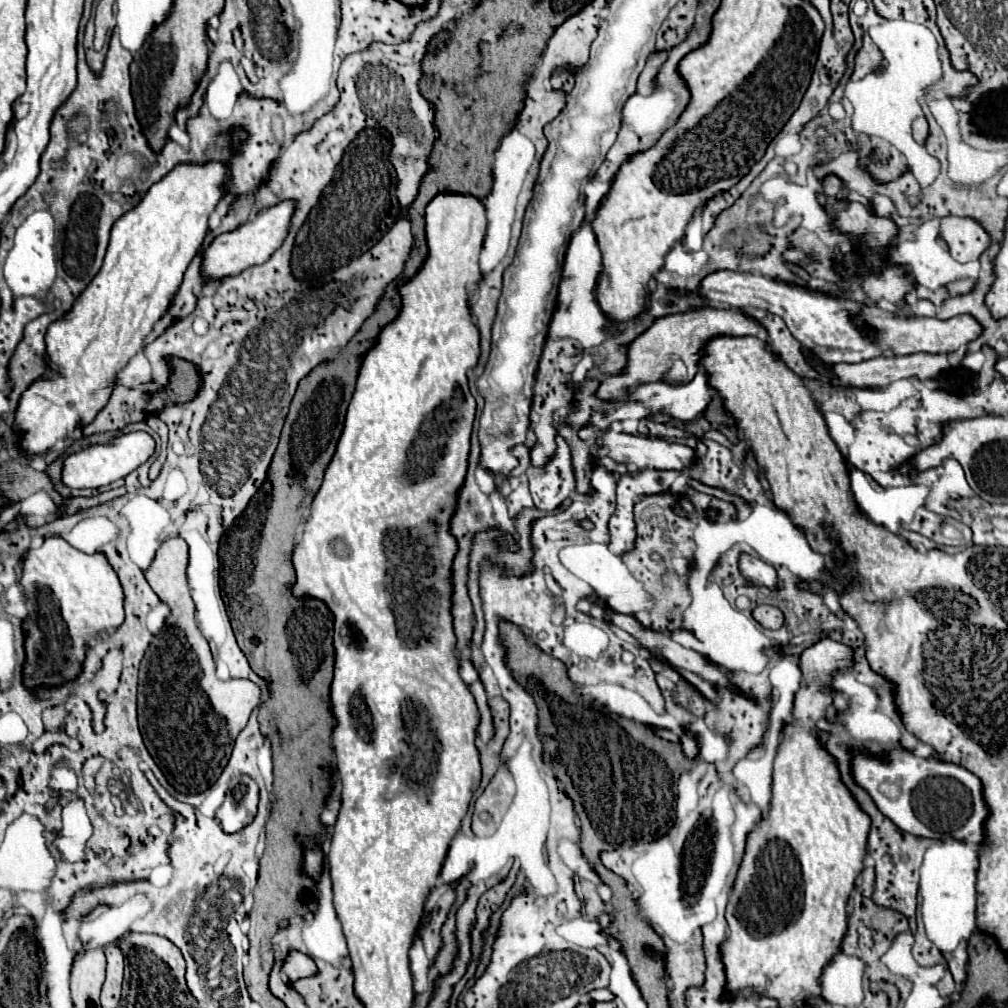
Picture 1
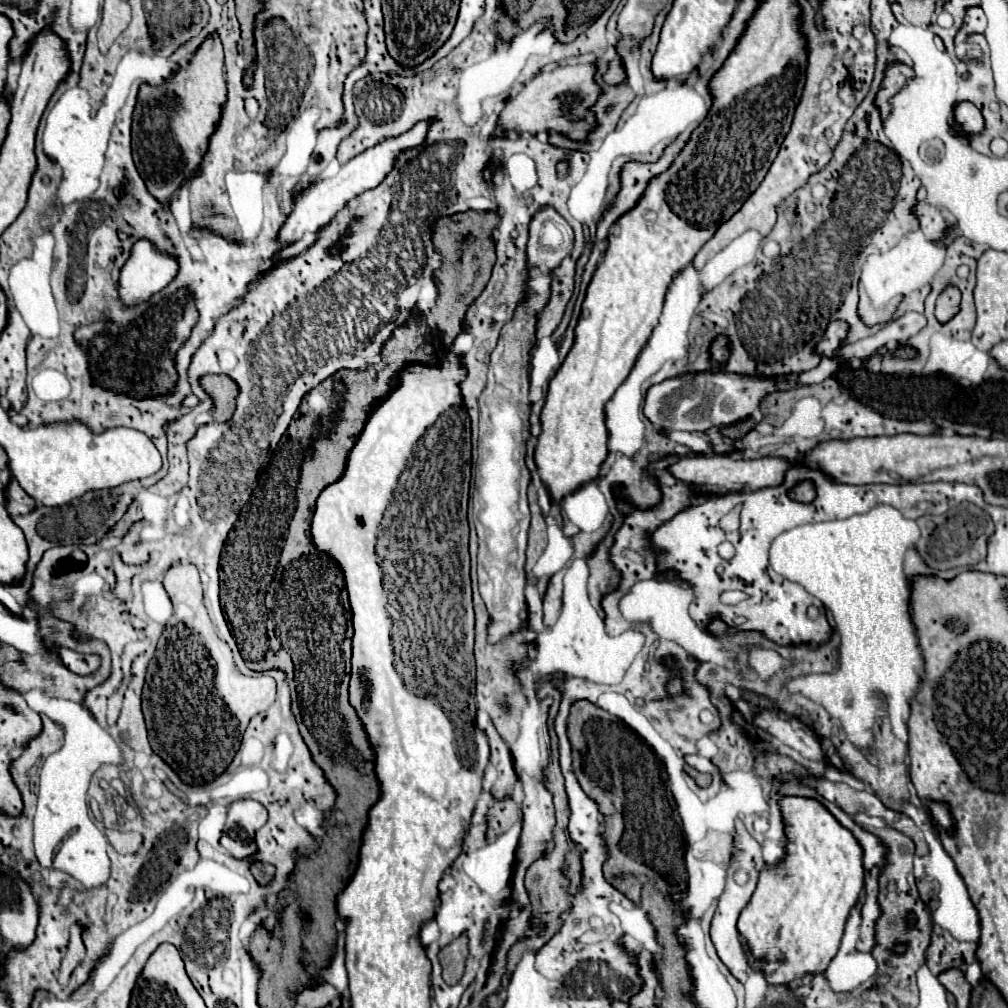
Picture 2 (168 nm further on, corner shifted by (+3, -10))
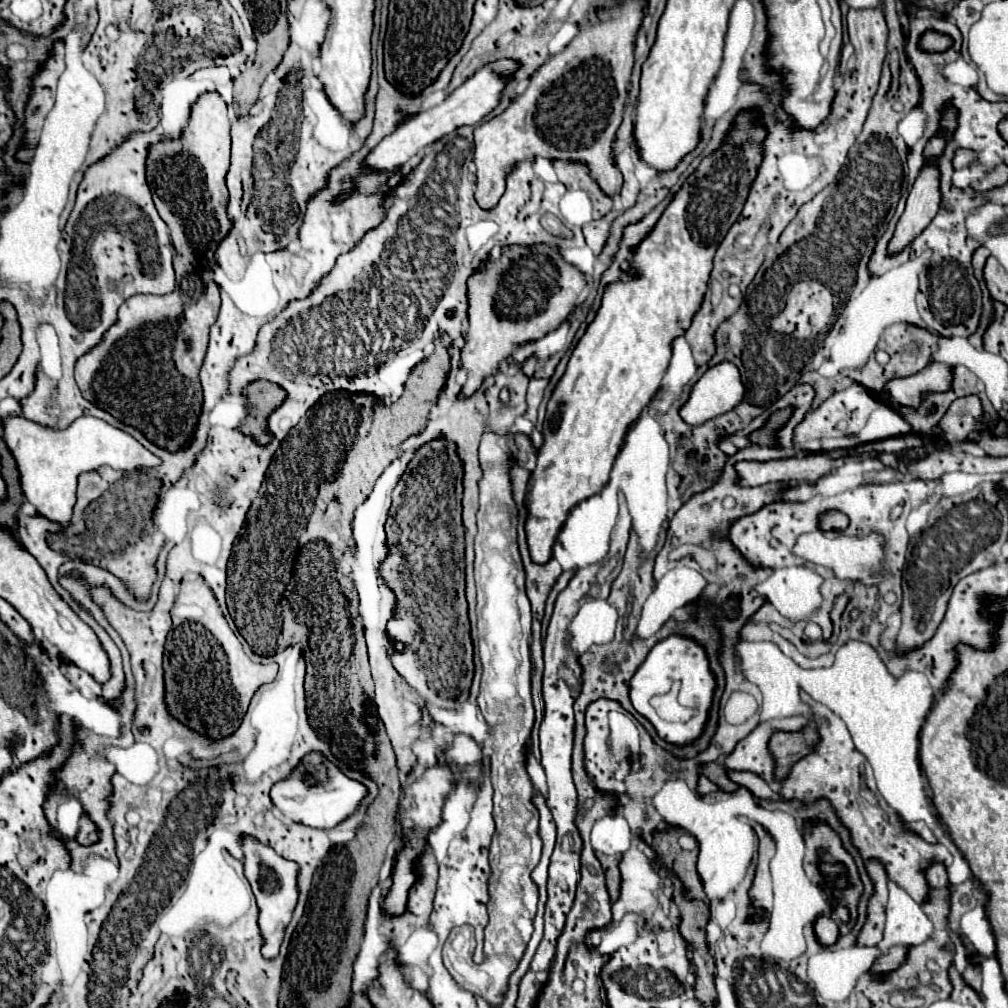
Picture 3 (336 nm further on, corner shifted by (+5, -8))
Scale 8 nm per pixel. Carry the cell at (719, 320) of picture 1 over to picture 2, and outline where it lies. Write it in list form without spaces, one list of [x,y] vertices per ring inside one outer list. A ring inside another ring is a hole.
[[[718,337],[712,343],[712,359],[720,361],[720,363],[728,361],[728,339],[726,337]]]

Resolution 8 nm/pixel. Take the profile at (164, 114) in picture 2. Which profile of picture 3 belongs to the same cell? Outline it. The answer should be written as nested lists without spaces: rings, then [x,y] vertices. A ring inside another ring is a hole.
[[[206,91],[204,95],[198,97],[198,101],[192,105],[190,109],[190,117],[188,117],[188,125],[186,129],[182,131],[180,137],[176,139],[162,139],[154,145],[148,147],[148,157],[146,157],[146,181],[148,181],[148,187],[152,191],[152,199],[154,199],[154,205],[162,217],[162,221],[168,225],[170,229],[170,235],[172,235],[172,243],[176,247],[176,259],[174,259],[174,269],[176,269],[176,289],[168,295],[134,295],[130,299],[126,299],[120,309],[118,309],[118,317],[116,317],[116,323],[104,331],[102,335],[102,341],[92,347],[90,351],[86,351],[84,355],[78,357],[76,361],[76,367],[74,367],[74,375],[76,375],[76,383],[82,391],[82,395],[94,403],[96,407],[100,409],[106,409],[108,413],[112,413],[114,417],[118,417],[122,423],[128,423],[136,429],[140,429],[150,441],[154,441],[156,445],[160,447],[166,447],[170,451],[178,449],[180,445],[186,443],[188,435],[192,433],[194,429],[194,423],[198,419],[198,413],[200,413],[200,405],[202,405],[202,387],[198,383],[198,367],[202,365],[202,357],[206,353],[206,345],[208,345],[208,329],[210,325],[216,321],[218,317],[218,309],[220,309],[220,293],[218,293],[218,285],[214,283],[212,279],[212,273],[206,273],[208,271],[208,257],[212,257],[216,245],[218,245],[218,239],[226,237],[228,229],[230,229],[230,221],[226,217],[226,201],[228,201],[228,189],[226,189],[226,183],[224,183],[224,175],[228,171],[228,161],[230,159],[230,119],[228,119],[228,111],[226,111],[226,101],[220,97],[218,91]]]

